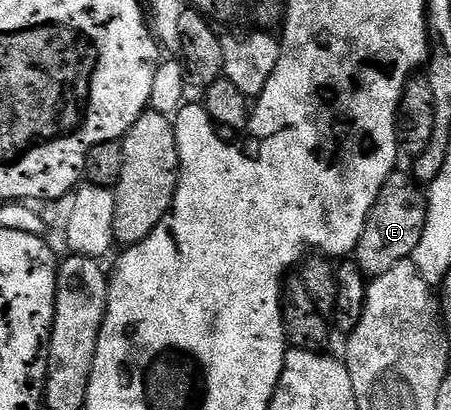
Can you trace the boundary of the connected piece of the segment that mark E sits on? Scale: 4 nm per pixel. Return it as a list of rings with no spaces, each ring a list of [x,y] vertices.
[[[394,171],[383,183],[367,215],[363,235],[359,235],[359,243],[355,250],[357,266],[366,278],[383,275],[383,271],[391,271],[395,263],[412,258],[415,247],[419,247],[419,239],[423,235],[428,214],[429,206],[422,186],[414,181],[408,172]]]

